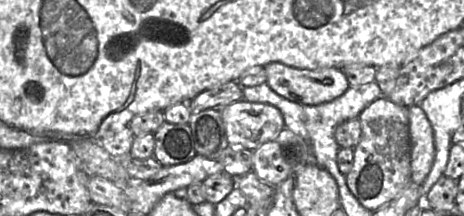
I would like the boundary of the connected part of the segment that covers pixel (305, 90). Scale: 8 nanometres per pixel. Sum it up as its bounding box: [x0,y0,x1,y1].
[264,62,349,105]

